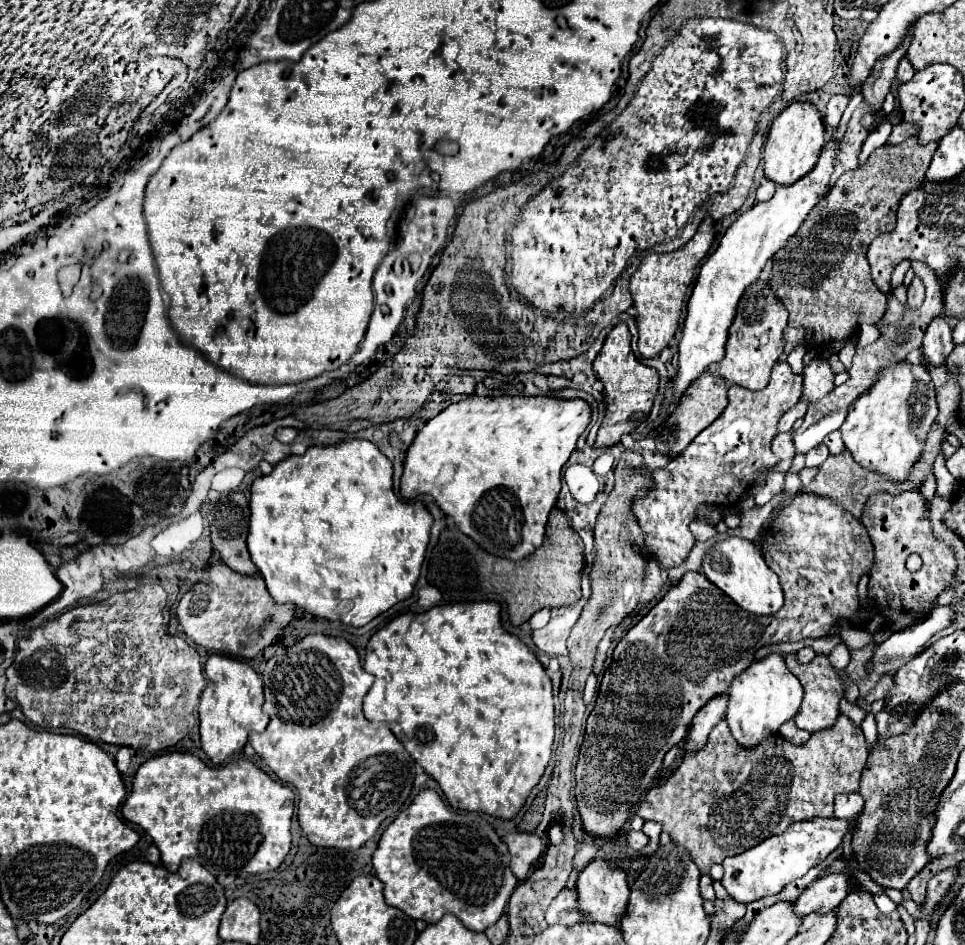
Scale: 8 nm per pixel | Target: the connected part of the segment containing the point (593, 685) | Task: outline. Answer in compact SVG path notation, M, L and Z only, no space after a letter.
M591 673L586 681L584 692L583 692L583 700L585 705L588 705L595 697L598 687L598 677Z

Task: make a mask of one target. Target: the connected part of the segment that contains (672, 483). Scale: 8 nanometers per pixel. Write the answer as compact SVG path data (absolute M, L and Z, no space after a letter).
M776 363L766 389L748 391L740 385L730 385L728 407L724 413L708 425L696 439L672 459L666 467L652 471L652 485L646 491L636 493L630 511L644 531L642 551L656 559L660 569L678 567L692 551L696 539L688 525L696 519L700 505L732 507L740 497L750 491L760 471L780 463L772 453L770 441L774 439L780 417L798 403L802 389L802 375L794 375L788 363Z

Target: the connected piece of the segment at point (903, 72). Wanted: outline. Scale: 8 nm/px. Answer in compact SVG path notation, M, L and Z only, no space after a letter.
M904 57L902 61L900 61L900 65L898 65L898 71L896 71L896 79L900 81L900 83L906 83L906 81L910 81L912 77L914 77L914 67L912 67L912 63Z

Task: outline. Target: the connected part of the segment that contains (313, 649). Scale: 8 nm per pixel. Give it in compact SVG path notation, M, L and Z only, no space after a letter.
M306 635L304 639L300 639L296 645L286 647L284 653L274 655L262 671L262 681L264 681L264 711L270 715L270 723L266 727L264 733L250 733L248 735L248 743L254 747L254 751L266 761L266 765L272 769L272 773L284 781L296 787L298 791L298 823L302 827L302 831L306 833L308 841L312 841L312 845L320 845L320 847L336 847L336 849L358 849L362 847L380 827L380 823L390 817L392 813L398 813L406 801L408 795L412 791L412 783L414 783L414 761L412 757L406 753L406 749L402 747L402 743L394 737L394 733L384 725L384 723L372 723L364 717L362 713L362 699L368 693L368 689L374 683L374 677L370 673L366 673L360 665L360 657L356 653L356 649L342 637L326 637L326 635Z

